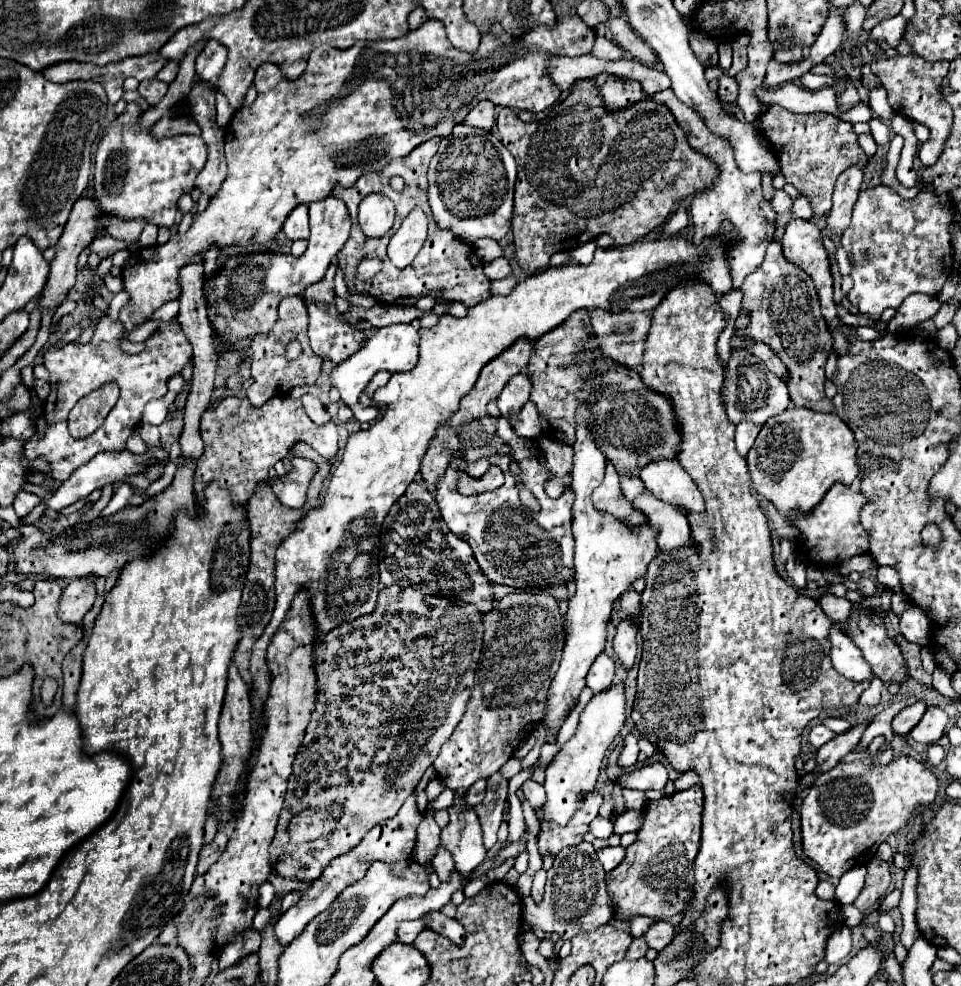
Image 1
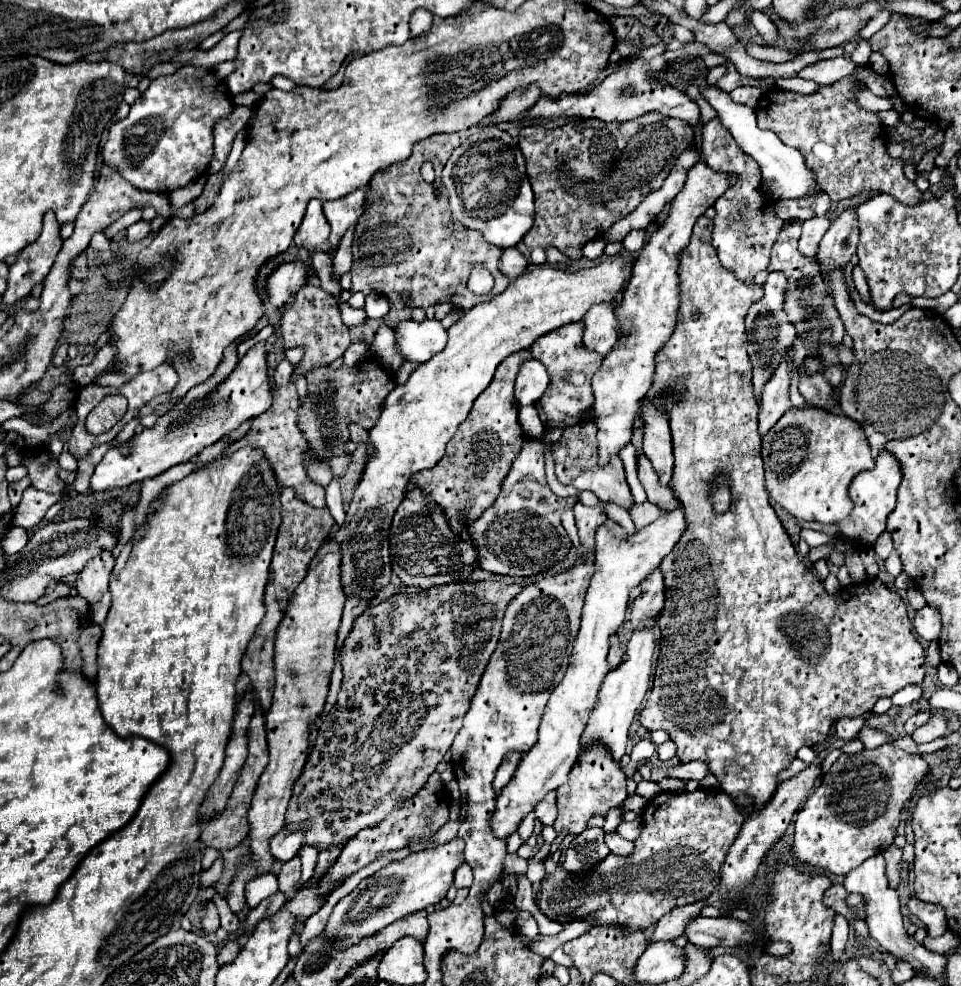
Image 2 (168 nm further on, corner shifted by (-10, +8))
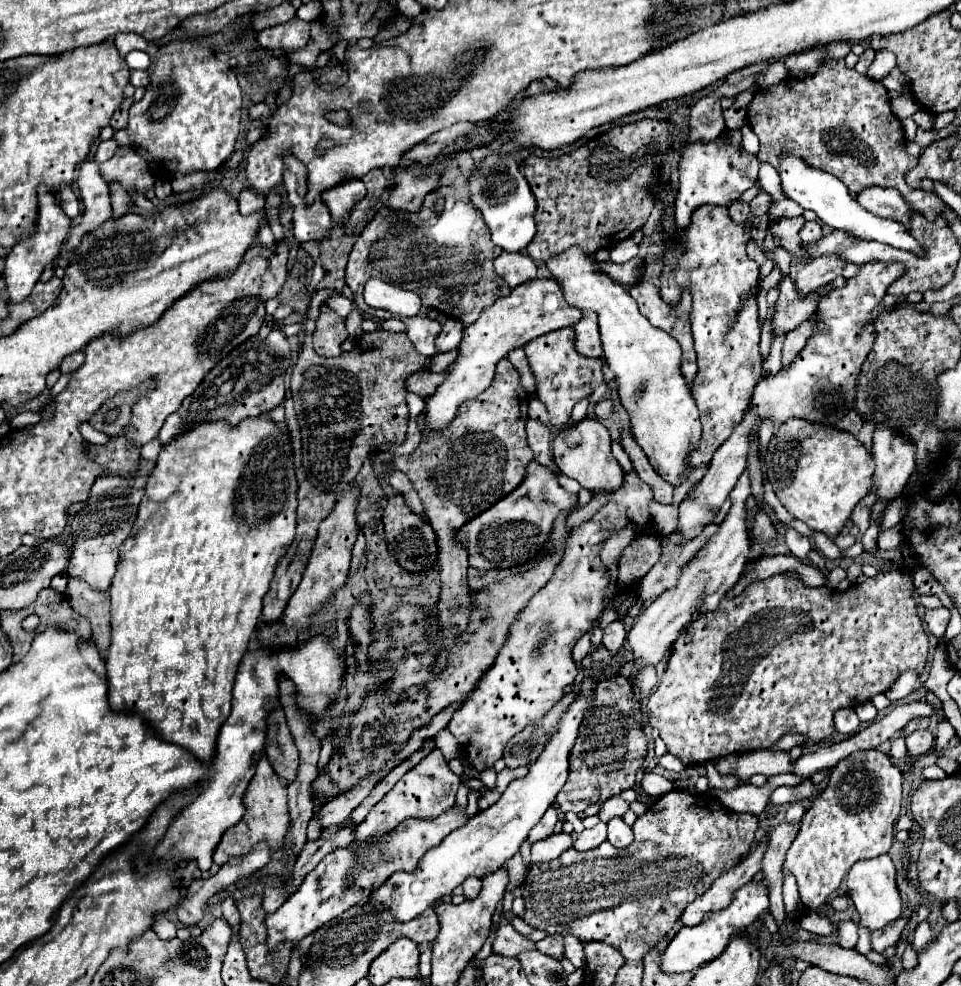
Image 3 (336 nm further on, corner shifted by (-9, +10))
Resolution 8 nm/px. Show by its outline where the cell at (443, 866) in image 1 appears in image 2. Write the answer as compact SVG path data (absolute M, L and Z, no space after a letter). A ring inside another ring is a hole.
M462 864L456 872L456 878L454 878L454 886L456 888L470 888L472 884L472 872L470 872L470 866L468 864Z

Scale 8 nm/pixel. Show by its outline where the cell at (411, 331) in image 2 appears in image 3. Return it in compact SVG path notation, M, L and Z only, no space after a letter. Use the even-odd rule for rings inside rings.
M449 318L447 324L443 326L443 330L439 332L439 336L435 338L437 350L439 352L449 352L449 350L457 348L459 342L461 342L461 328L463 328L463 324L459 320Z

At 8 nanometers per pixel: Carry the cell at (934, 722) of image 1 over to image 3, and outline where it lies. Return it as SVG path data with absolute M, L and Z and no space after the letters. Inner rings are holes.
M917 730L917 732L909 734L909 736L905 736L905 742L907 742L909 754L919 756L919 754L925 754L927 750L933 748L935 736L929 730Z

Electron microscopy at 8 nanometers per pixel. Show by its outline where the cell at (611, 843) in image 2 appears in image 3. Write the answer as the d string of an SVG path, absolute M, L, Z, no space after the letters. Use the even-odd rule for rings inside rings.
M611 818L607 822L609 830L607 830L607 840L615 846L615 848L627 848L633 842L633 832L631 828L621 820L621 818Z

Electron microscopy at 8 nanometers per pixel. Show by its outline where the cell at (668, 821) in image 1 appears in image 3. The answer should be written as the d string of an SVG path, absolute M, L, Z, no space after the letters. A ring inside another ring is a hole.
M671 790L657 798L649 810L635 820L635 840L625 850L611 848L609 842L603 842L595 850L587 852L569 848L547 864L531 866L523 886L523 900L527 908L525 920L547 934L573 934L585 942L607 942L619 948L627 962L641 962L643 954L673 928L685 906L709 890L723 872L741 862L741 858L749 852L755 832L757 816L729 812L711 794Z

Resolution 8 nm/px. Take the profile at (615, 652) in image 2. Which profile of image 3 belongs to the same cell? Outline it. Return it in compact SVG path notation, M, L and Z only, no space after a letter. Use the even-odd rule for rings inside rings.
M611 622L603 632L603 646L607 650L613 650L613 654L617 654L625 642L625 634L627 632L625 632L625 626L621 622Z

